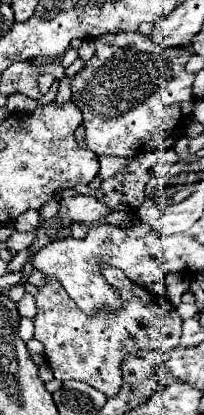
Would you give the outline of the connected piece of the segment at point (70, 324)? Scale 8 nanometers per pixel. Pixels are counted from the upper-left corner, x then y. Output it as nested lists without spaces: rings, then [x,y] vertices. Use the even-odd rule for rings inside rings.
[[[103,265],[101,267],[101,275],[105,277],[105,281],[121,295],[121,309],[117,313],[99,313],[99,315],[87,315],[83,313],[75,301],[67,295],[67,291],[63,289],[63,285],[53,279],[53,277],[45,277],[45,283],[39,287],[39,293],[35,295],[37,301],[37,319],[35,319],[35,333],[33,337],[37,341],[41,341],[45,345],[45,357],[49,367],[53,369],[53,375],[57,381],[69,381],[69,379],[77,379],[83,383],[89,383],[91,387],[95,387],[97,391],[105,393],[107,397],[115,397],[121,389],[121,359],[125,357],[125,353],[141,349],[143,353],[153,353],[153,357],[143,357],[143,359],[151,359],[156,366],[164,367],[164,362],[169,358],[169,352],[175,345],[179,345],[181,339],[181,323],[183,319],[179,317],[179,313],[175,311],[175,307],[169,303],[169,299],[165,297],[155,297],[153,293],[149,293],[147,289],[139,287],[137,283],[129,281],[125,277],[125,273],[121,269],[115,269],[111,265]]]

